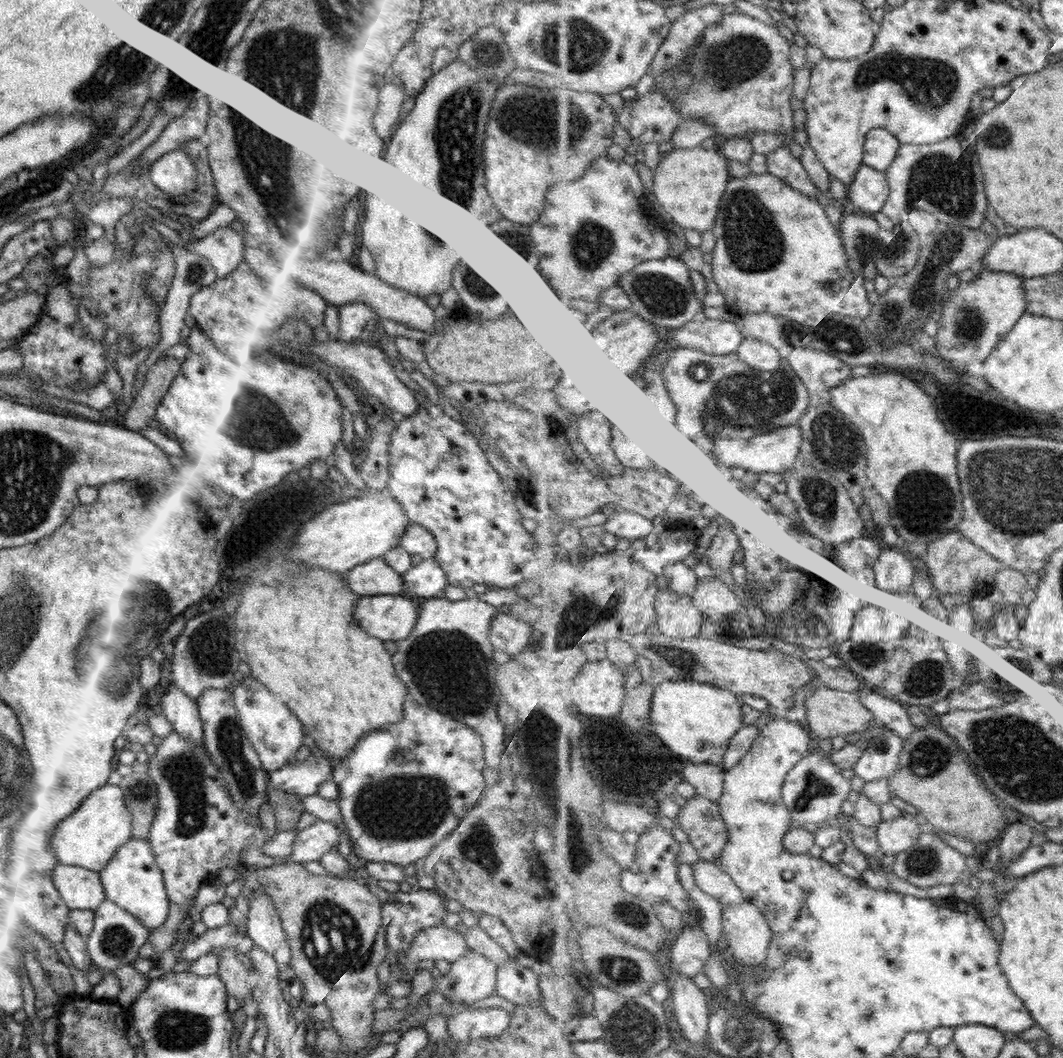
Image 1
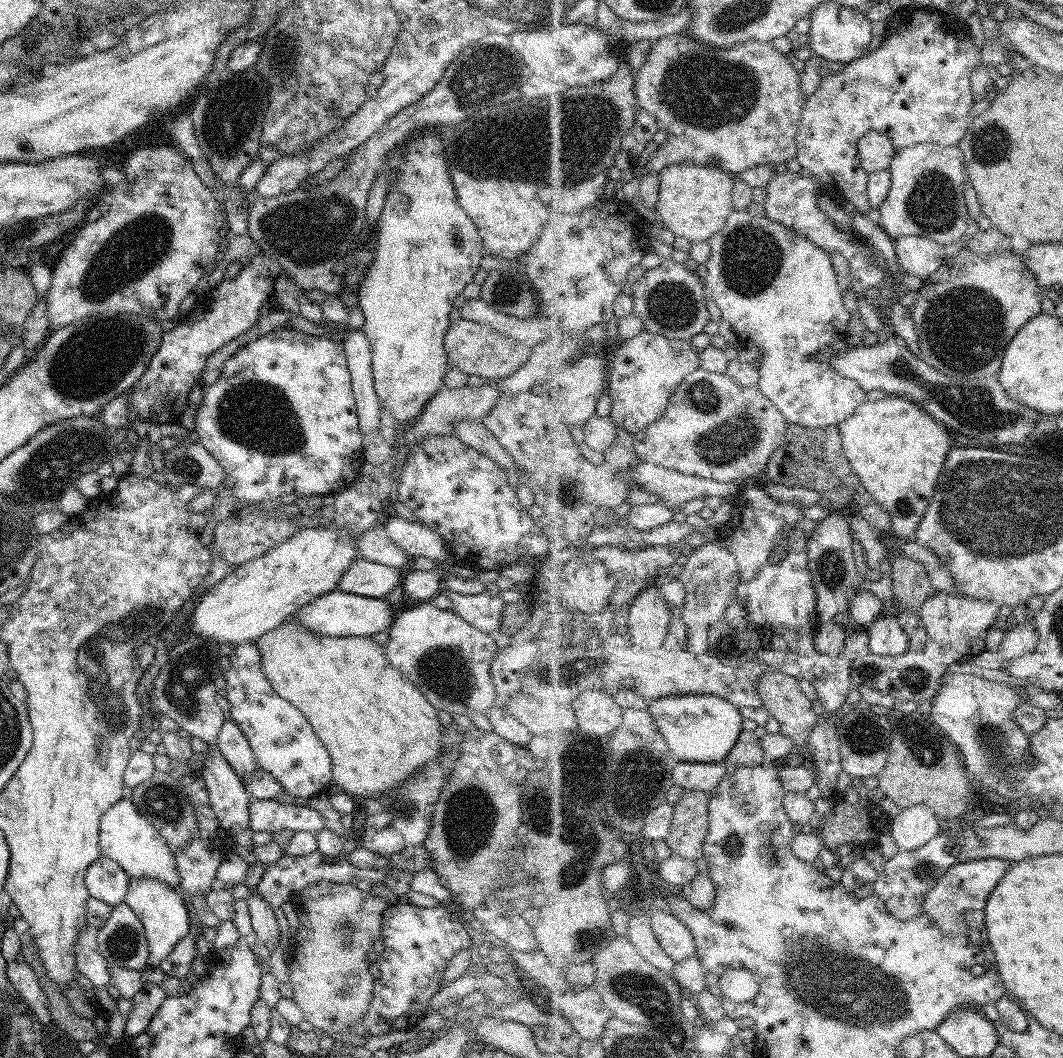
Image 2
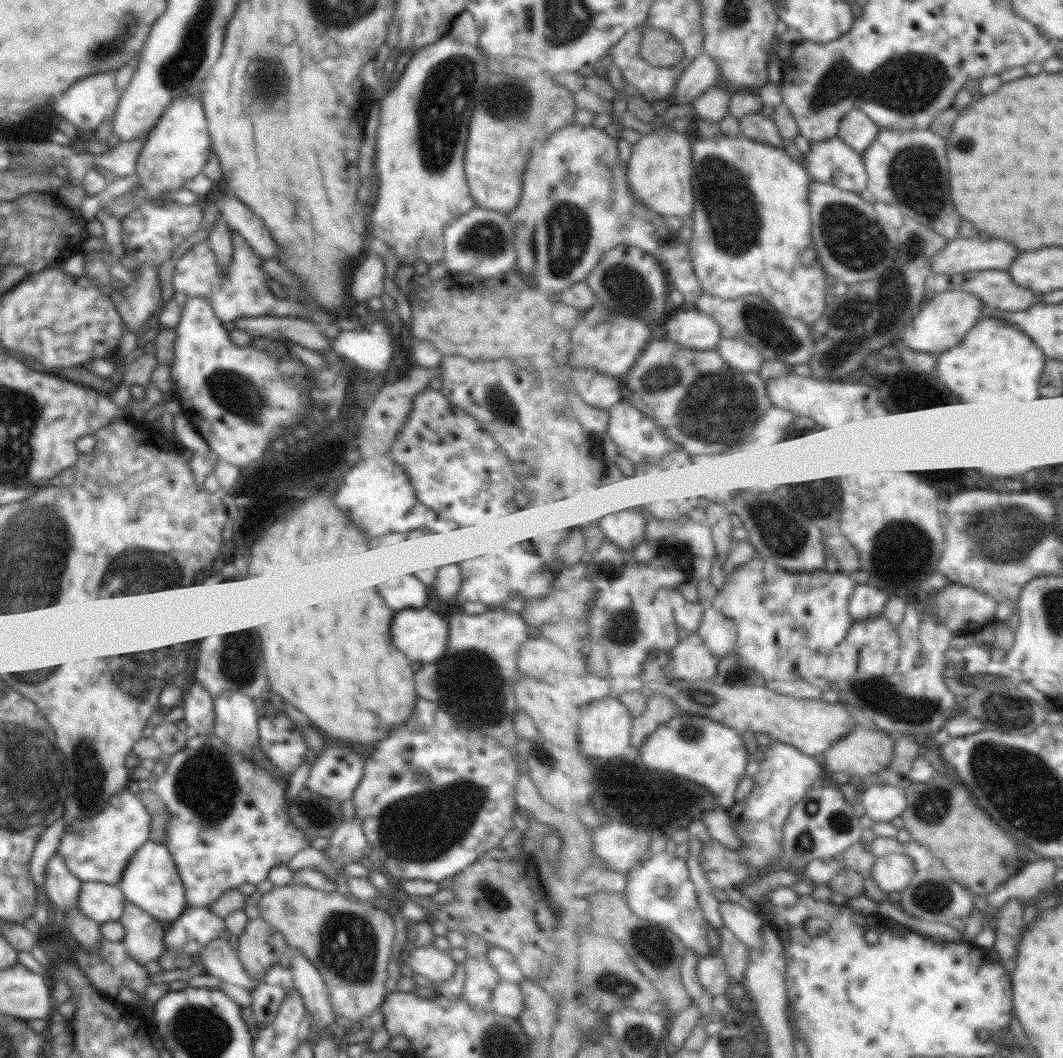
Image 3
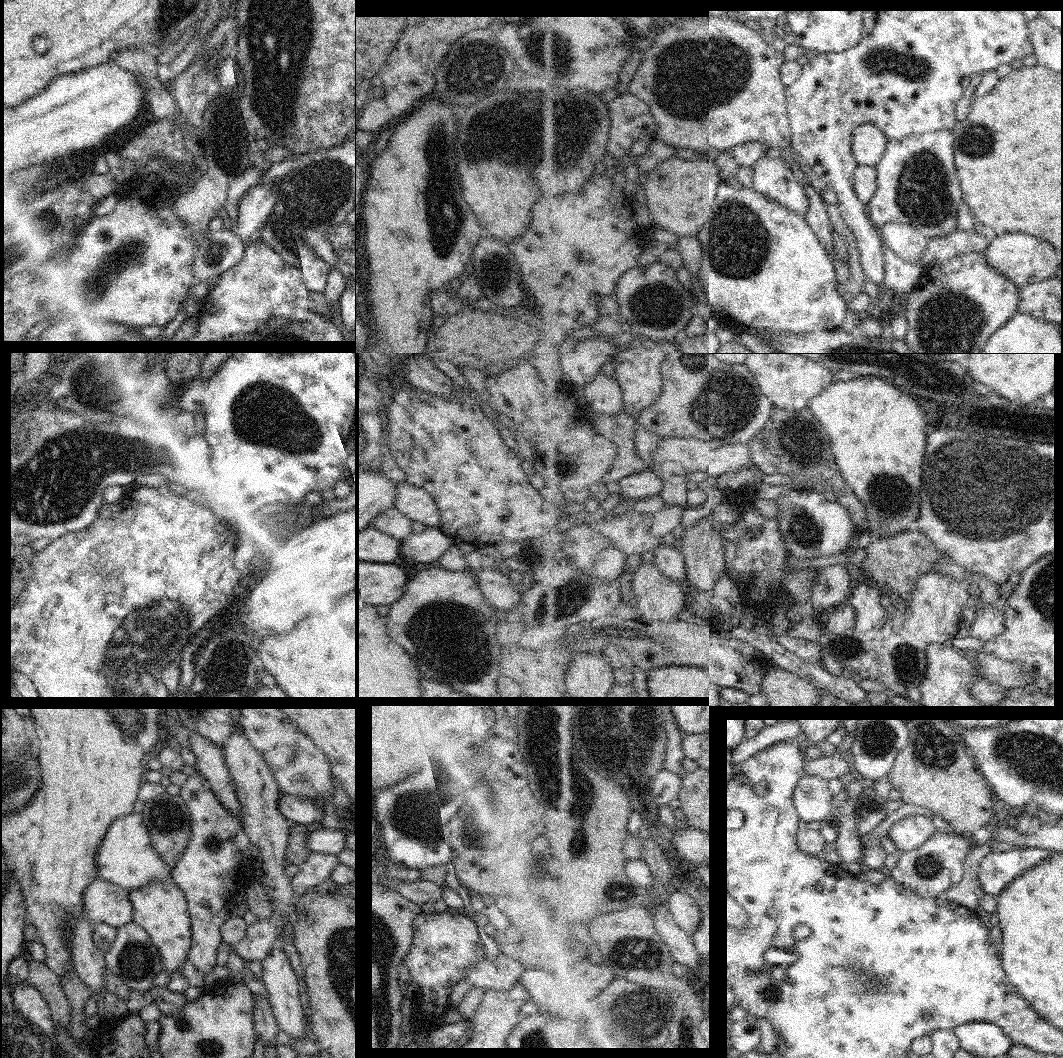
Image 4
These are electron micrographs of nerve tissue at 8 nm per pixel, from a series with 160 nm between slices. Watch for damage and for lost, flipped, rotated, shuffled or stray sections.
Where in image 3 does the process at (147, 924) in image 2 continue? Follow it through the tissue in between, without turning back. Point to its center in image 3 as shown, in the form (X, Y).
(150, 880)

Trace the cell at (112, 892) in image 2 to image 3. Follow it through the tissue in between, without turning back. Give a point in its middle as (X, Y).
(102, 902)

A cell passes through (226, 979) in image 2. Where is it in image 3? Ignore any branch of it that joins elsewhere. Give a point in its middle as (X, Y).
(202, 1029)

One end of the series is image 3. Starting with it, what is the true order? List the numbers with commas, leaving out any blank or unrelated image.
3, 1, 4, 2

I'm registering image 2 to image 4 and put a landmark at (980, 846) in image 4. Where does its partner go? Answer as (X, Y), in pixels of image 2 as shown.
(971, 854)

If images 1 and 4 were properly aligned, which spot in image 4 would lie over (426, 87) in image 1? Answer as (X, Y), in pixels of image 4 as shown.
(411, 95)

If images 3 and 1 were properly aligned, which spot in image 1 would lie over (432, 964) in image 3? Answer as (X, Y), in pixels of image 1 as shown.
(424, 933)

